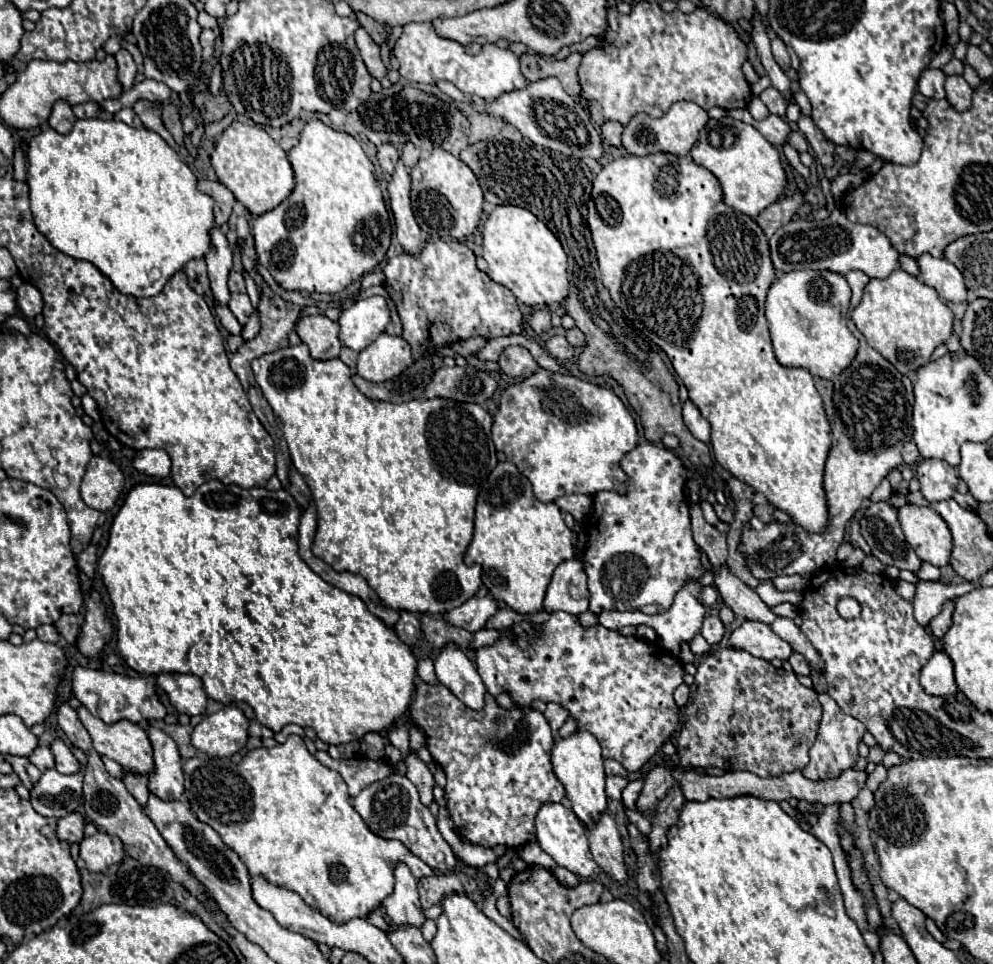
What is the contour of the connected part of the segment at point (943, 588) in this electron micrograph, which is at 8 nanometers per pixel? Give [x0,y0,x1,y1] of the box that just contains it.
[912,581,976,627]

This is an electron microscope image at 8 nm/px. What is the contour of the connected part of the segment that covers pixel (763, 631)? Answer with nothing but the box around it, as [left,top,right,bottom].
[730,621,794,661]

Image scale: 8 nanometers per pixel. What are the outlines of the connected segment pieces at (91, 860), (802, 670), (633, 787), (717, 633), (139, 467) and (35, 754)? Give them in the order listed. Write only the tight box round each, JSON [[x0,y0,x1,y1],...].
[[80,829,124,873],[788,653,810,677],[622,781,642,811],[700,615,724,645],[134,449,170,479],[28,747,54,771]]

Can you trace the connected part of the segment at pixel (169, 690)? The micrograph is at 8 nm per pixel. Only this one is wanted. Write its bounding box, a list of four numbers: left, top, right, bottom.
[156,673,206,715]

